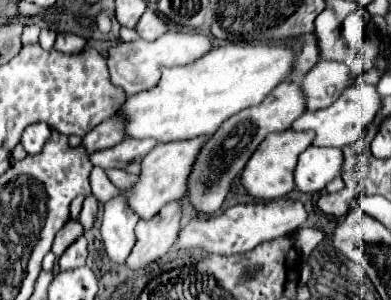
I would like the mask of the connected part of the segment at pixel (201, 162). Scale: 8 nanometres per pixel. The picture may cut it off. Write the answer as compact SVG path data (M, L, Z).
M283 82L283 86L279 86L273 92L273 98L269 98L269 102L263 102L261 106L251 106L249 110L241 110L241 114L235 114L233 118L229 118L229 122L221 124L221 130L217 130L209 142L209 146L205 146L205 150L201 150L199 158L197 158L197 166L193 166L193 174L189 178L189 202L195 206L195 210L203 212L203 214L213 214L215 210L219 210L219 206L223 204L233 178L245 168L245 164L249 162L253 150L257 150L257 146L271 134L271 132L279 132L279 130L289 130L291 124L307 110L307 100L305 94L301 90L301 86L297 82Z

